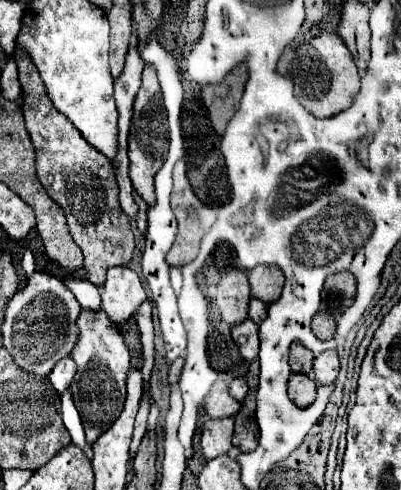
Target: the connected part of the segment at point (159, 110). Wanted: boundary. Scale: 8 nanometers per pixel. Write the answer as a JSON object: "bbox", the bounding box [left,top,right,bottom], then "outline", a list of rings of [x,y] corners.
{"bbox":[129,65,167,205],"outline":[[[145,65],[143,77],[141,77],[141,89],[133,103],[133,119],[131,119],[131,131],[129,131],[129,177],[133,181],[135,191],[145,199],[147,205],[155,201],[155,187],[153,177],[163,165],[163,159],[167,157],[167,113],[163,105],[163,95],[157,79],[157,71],[153,65]]]}

